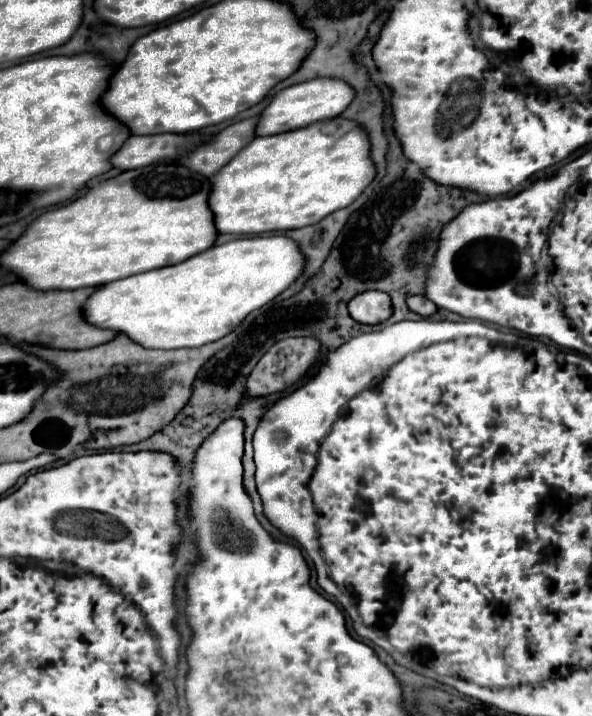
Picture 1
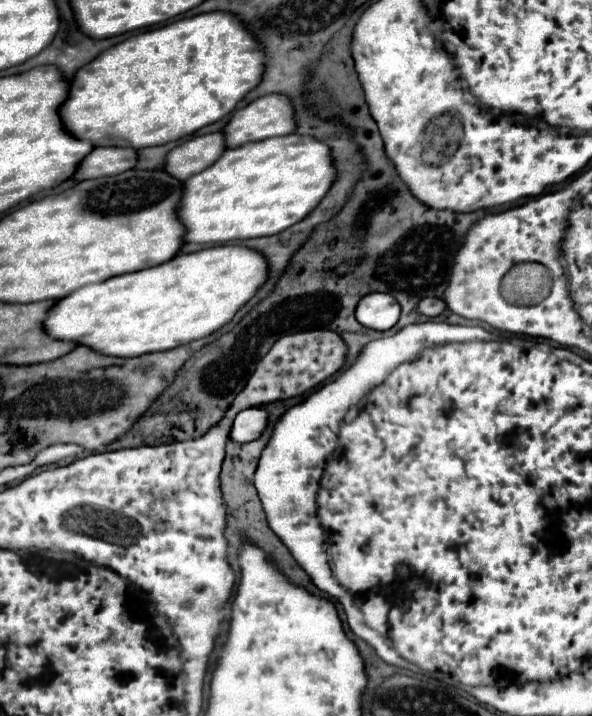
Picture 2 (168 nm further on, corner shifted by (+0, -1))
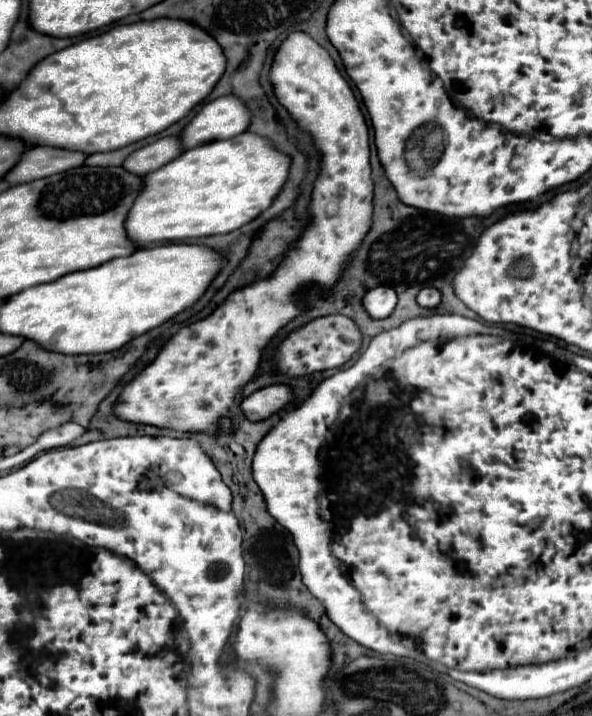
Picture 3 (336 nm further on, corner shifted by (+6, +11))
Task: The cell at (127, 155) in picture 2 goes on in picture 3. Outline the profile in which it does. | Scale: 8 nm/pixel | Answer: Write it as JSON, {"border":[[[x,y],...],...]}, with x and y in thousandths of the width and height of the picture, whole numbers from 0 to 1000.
{"border":[[[64,204],[44,212],[37,229],[10,246],[20,257],[41,257],[64,249],[78,249],[84,243],[98,243],[108,237],[118,237],[125,232],[139,232],[149,218],[142,212],[125,212],[111,207],[91,207],[91,204]]]}

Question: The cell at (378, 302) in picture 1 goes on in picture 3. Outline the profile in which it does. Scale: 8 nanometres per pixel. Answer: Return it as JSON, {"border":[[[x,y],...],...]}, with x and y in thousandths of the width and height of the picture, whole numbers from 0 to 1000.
{"border":[[[652,399],[628,402],[615,411],[611,425],[615,425],[615,433],[628,444],[652,444],[662,439],[662,433],[669,427],[669,408],[662,402],[652,402]]]}

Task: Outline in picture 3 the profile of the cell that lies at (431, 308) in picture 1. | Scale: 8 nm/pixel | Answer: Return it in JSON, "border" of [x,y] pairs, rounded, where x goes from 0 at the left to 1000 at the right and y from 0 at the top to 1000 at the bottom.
{"border":[[[713,402],[706,408],[706,425],[713,430],[736,430],[743,422],[743,408],[736,402]]]}

